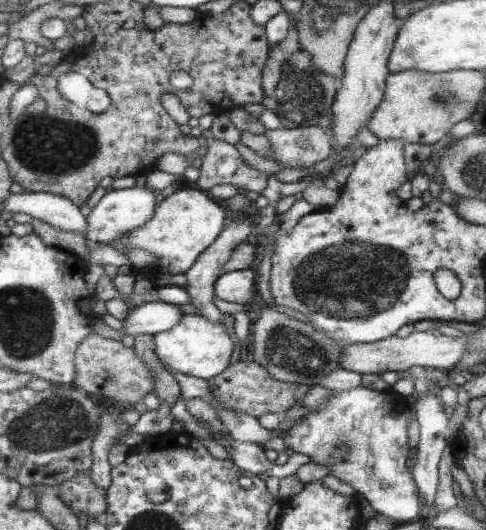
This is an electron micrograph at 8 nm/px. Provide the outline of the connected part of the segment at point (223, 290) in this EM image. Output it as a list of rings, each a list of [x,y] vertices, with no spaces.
[[[249,269],[223,272],[213,284],[214,296],[227,303],[245,306],[257,295],[255,285],[254,273]]]

